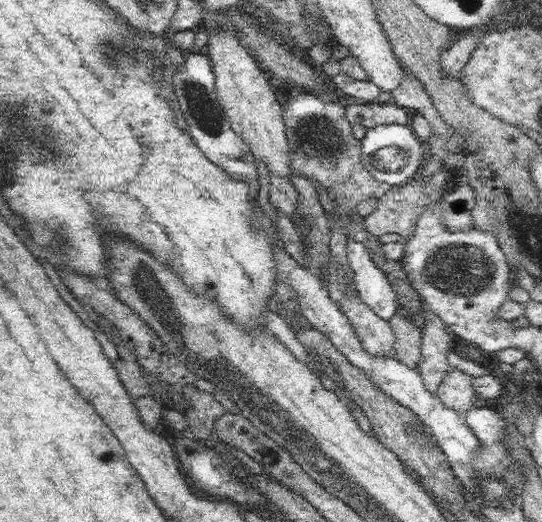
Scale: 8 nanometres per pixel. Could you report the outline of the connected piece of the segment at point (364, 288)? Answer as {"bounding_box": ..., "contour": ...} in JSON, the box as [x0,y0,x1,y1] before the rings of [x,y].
{"bounding_box":[347,239,400,320],"contour":[[[350,239],[347,256],[353,269],[353,283],[360,299],[382,319],[390,320],[400,307],[392,285],[374,262],[363,242]]]}

